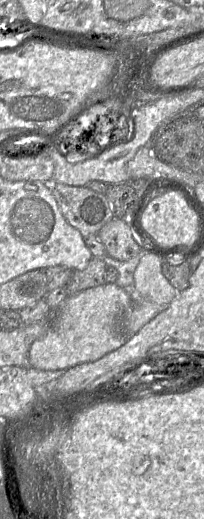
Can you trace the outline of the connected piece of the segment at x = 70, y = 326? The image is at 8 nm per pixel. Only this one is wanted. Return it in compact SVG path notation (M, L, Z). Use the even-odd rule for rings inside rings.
M106 283L68 296L47 318L22 325L24 340L30 346L28 366L46 371L66 370L94 362L118 349L145 324L167 309L169 304L156 304L133 289Z

